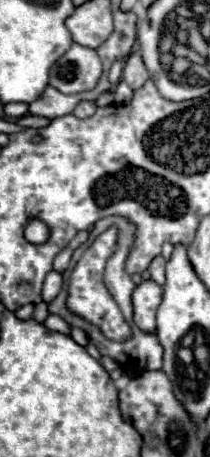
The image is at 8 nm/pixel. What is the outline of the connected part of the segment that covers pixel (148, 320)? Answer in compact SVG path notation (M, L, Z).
M142 281L132 295L134 321L144 333L156 331L156 309L162 303L162 287L154 281Z

